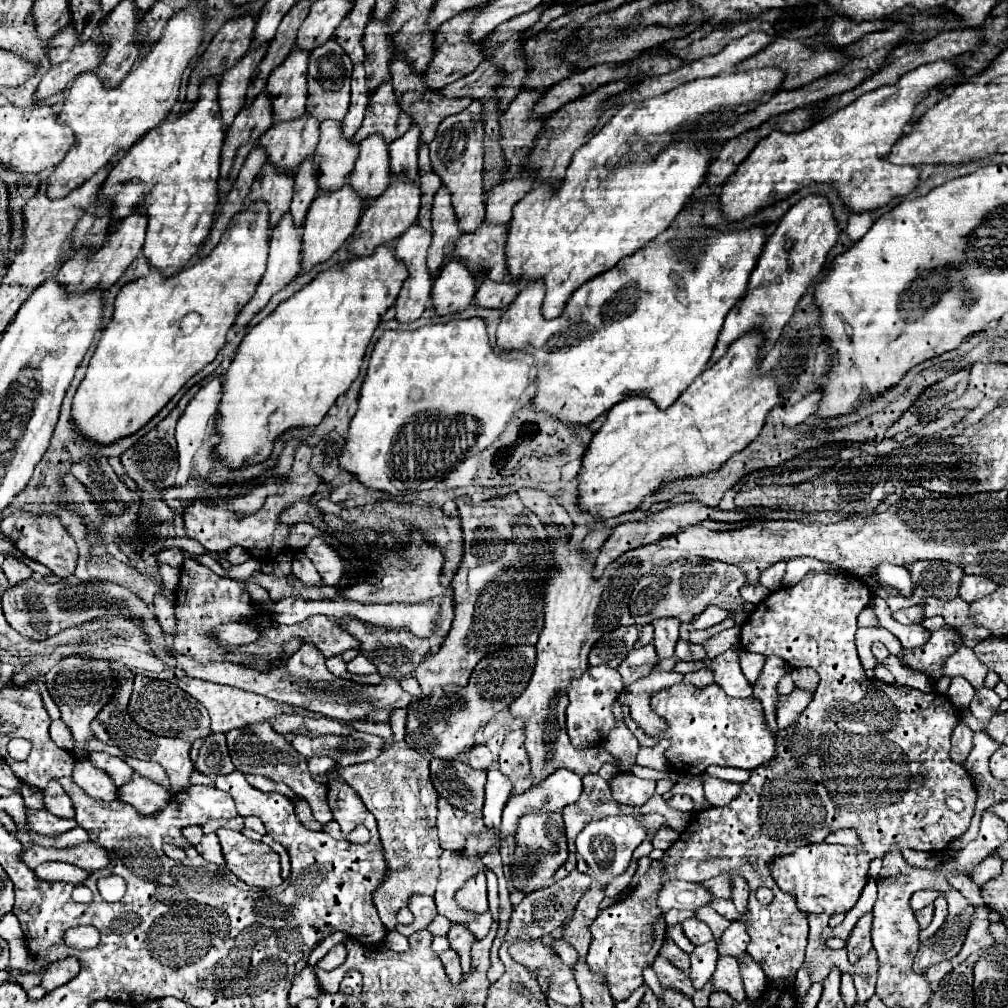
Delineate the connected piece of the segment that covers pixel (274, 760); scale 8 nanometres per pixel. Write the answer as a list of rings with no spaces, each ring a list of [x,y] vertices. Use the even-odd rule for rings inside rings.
[[[251,724],[247,728],[227,732],[227,746],[229,746],[231,760],[239,772],[261,774],[275,782],[287,784],[299,798],[307,800],[318,822],[325,825],[333,820],[333,814],[327,802],[327,786],[317,784],[311,778],[307,770],[307,760],[301,758],[301,754],[297,754],[297,750],[293,750],[293,746],[281,734],[277,734],[269,724]]]

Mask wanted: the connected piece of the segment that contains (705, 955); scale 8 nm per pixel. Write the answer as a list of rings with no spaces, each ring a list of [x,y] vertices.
[[[707,942],[707,946],[697,946],[691,954],[691,970],[689,976],[693,980],[693,986],[703,988],[705,982],[713,976],[715,964],[717,964],[717,942]]]

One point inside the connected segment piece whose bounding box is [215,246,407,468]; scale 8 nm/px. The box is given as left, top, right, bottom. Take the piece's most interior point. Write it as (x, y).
(289, 370)

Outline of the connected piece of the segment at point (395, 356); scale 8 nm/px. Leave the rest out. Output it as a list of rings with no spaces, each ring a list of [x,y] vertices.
[[[463,318],[463,320],[449,320],[449,322],[433,322],[425,324],[417,330],[385,330],[383,336],[377,340],[373,354],[369,358],[369,368],[367,368],[367,378],[363,380],[361,396],[359,396],[359,408],[349,424],[349,434],[347,434],[347,444],[345,452],[341,456],[341,468],[357,476],[367,488],[373,490],[385,490],[391,494],[399,492],[413,492],[413,490],[427,490],[433,488],[441,478],[449,472],[453,472],[465,458],[481,452],[487,448],[493,440],[499,438],[499,434],[505,430],[505,426],[511,422],[511,418],[517,414],[519,406],[527,400],[531,386],[533,386],[533,376],[531,376],[531,364],[523,358],[513,358],[509,352],[495,352],[489,344],[487,336],[487,322],[483,318]]]

